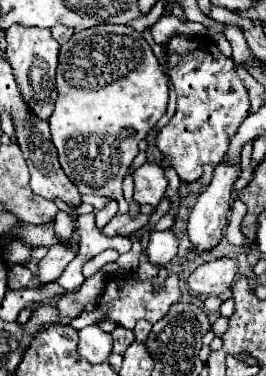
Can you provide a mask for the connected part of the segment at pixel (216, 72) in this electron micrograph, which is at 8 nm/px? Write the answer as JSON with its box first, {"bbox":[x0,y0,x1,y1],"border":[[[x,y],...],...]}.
{"bbox":[155,37,249,183],"border":[[[173,37],[167,45],[167,75],[177,93],[177,111],[171,121],[159,131],[155,145],[171,161],[183,181],[193,183],[203,175],[203,165],[221,163],[229,139],[237,133],[241,119],[249,115],[249,97],[235,75],[233,59],[221,51],[213,53],[199,41],[187,37]]]}

